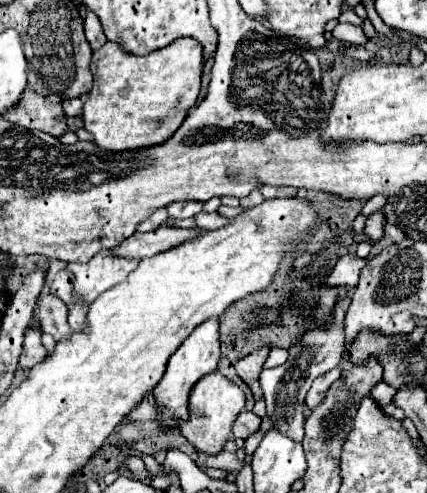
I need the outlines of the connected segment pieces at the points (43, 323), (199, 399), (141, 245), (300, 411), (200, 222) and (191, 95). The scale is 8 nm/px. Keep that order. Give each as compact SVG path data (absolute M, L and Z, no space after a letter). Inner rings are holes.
M42 294L36 302L36 312L42 332L52 334L54 340L62 340L72 332L72 328L66 322L66 304L60 298L52 294Z
M216 370L196 382L188 398L188 420L176 420L176 426L186 436L186 440L196 446L196 450L206 452L206 454L218 454L224 442L230 438L232 424L236 416L240 414L240 410L244 408L244 402L246 400L244 400L242 388L230 382L226 376L222 376Z
M160 226L154 232L134 232L132 238L126 238L118 248L114 246L112 252L122 258L144 258L144 256L154 256L162 250L168 250L184 240L190 240L198 236L200 230L182 230L182 228L168 228Z
M338 296L330 314L330 324L306 330L302 340L288 350L288 360L280 368L266 368L260 374L266 410L274 426L296 442L302 442L304 436L304 396L310 390L312 380L340 364L340 354L344 350L344 316L348 310L348 302L348 296Z
M200 212L200 214L194 216L194 220L196 220L196 226L202 228L202 230L214 230L214 228L220 228L220 226L230 222L228 218L222 218L218 212L212 212L212 214Z
M178 38L176 42L154 50L146 56L130 54L122 44L106 42L92 54L92 76L94 86L84 100L82 122L84 128L94 136L94 144L108 152L138 150L156 144L164 144L184 122L188 110L196 104L200 94L200 76L202 76L202 46L192 38Z

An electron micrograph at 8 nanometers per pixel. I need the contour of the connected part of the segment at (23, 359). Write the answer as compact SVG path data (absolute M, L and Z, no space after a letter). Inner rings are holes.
M28 328L26 330L24 348L22 348L22 354L20 354L20 360L18 360L18 364L20 364L22 370L32 368L40 360L44 360L44 356L48 354L46 348L42 346L42 342L40 342L40 336L42 336L42 332L38 328Z

